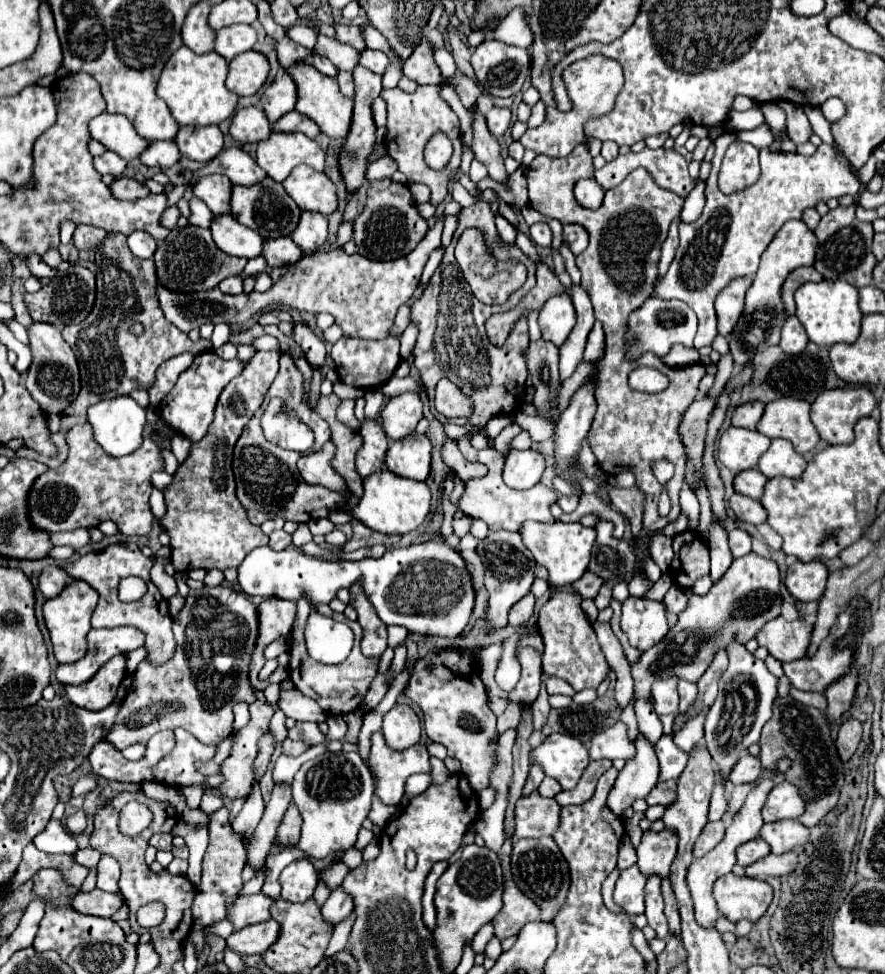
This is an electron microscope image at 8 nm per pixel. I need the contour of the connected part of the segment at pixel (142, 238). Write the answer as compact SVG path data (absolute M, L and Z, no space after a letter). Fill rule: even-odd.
M136 231L128 237L130 251L140 259L150 259L156 251L156 241L152 235L146 235L144 231Z

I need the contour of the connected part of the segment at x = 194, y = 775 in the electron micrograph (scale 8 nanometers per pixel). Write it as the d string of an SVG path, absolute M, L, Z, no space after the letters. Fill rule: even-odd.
M174 729L176 747L154 767L154 781L168 787L184 787L202 783L206 777L194 767L194 761L208 761L214 757L216 747L200 743L186 729Z

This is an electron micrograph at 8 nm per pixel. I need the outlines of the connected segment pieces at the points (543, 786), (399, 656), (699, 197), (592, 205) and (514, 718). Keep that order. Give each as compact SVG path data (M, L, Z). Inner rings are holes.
M544 777L544 781L540 783L538 791L540 791L544 797L554 797L556 793L562 791L562 787L560 787L560 783L558 783L556 779L552 779L552 777Z
M406 643L394 647L394 659L392 659L392 667L390 667L390 681L404 669L404 663L406 663Z
M698 179L698 181L696 181L696 187L694 187L694 189L690 191L690 195L686 197L684 209L682 209L682 213L680 213L680 217L682 217L684 223L694 223L694 221L700 217L700 213L702 213L702 209L704 209L704 201L706 201L706 197L704 197L704 187L706 187L706 181Z
M582 179L574 187L576 201L586 209L598 209L604 199L604 189L596 183L596 179Z
M508 703L508 707L506 707L506 711L498 717L498 725L496 725L496 733L500 735L500 733L504 733L506 729L516 729L518 727L518 723L520 723L520 705L516 705L516 703Z

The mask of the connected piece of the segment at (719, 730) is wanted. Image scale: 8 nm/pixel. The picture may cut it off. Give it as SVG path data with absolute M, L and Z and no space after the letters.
M730 643L726 647L726 653L730 663L724 675L720 677L720 691L714 705L710 707L704 725L704 739L708 751L712 759L718 763L724 779L728 777L738 755L760 739L760 731L772 715L772 703L776 699L776 685L778 685L778 679L766 669L764 661L748 653L744 645Z

